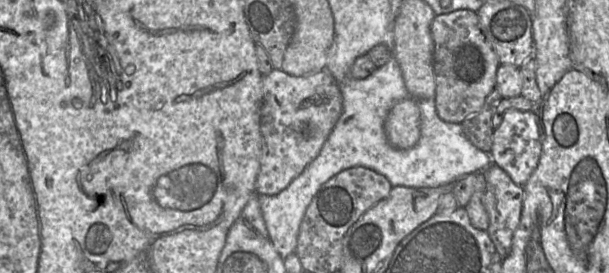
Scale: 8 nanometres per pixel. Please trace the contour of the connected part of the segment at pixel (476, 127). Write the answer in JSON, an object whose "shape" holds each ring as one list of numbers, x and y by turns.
{"shape":[[494,90,486,98,483,108,461,123,465,137,485,153,490,152,494,131,501,121,499,113,494,111,494,106,500,99,500,95]]}

